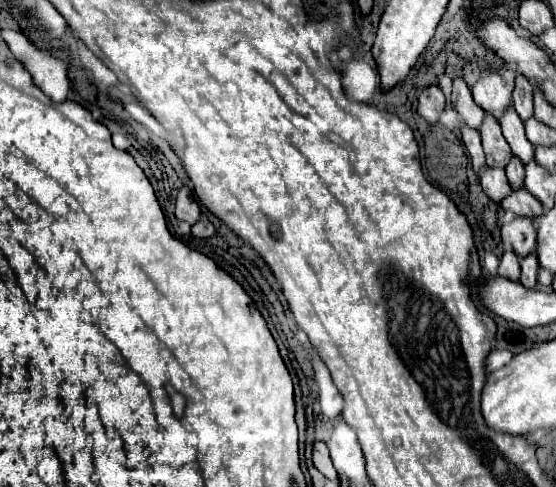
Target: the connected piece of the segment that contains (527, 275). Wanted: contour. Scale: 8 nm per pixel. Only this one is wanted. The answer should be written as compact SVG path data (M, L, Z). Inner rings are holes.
M530 253L526 259L522 259L522 275L520 275L520 283L522 283L522 285L528 285L528 287L536 285L538 269L540 269L538 255L536 255L536 253Z

